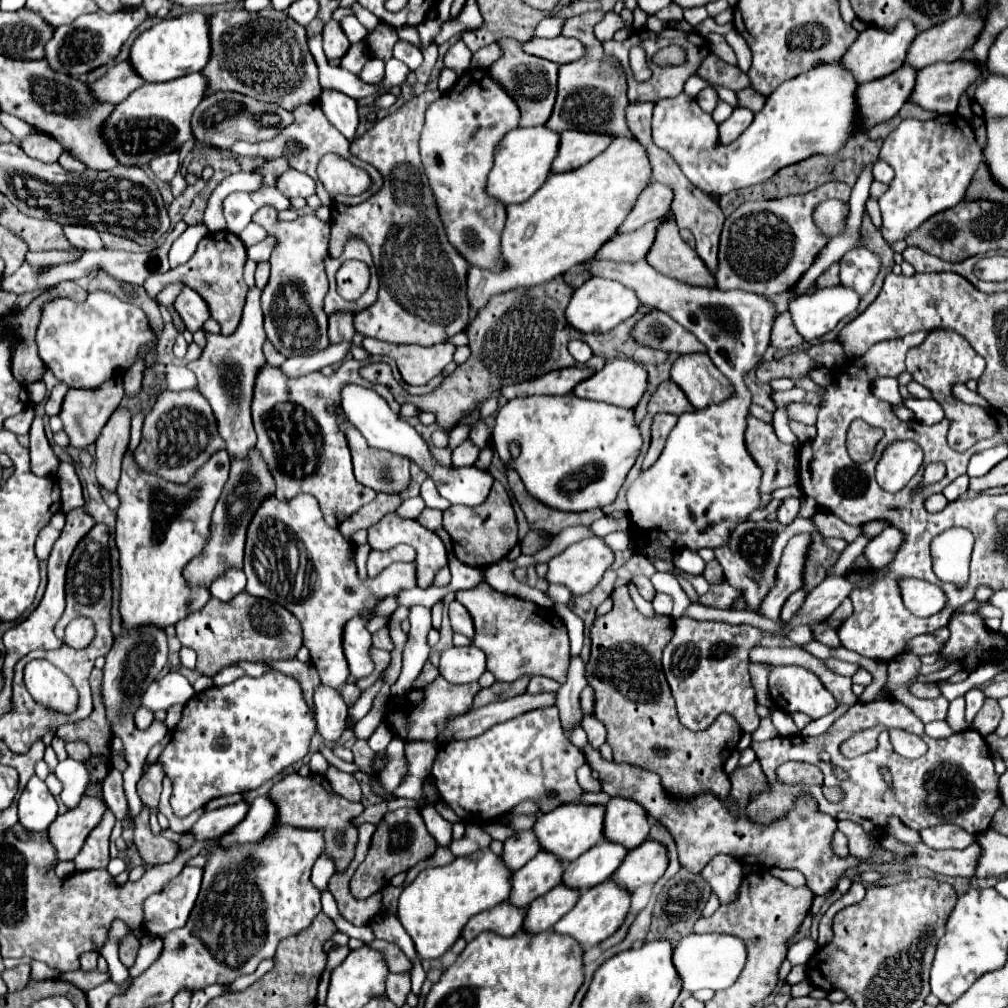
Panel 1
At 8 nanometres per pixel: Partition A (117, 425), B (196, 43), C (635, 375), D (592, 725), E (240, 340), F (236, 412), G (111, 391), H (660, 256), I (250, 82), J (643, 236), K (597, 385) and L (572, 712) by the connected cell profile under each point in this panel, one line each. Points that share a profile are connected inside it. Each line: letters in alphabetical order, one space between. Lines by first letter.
A
B
C K
D
E F
G
H
I
J
L

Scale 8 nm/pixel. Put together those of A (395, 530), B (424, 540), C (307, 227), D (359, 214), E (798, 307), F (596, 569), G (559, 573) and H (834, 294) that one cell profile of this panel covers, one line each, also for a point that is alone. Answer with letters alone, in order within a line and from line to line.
A B
C
D
E H
F G

